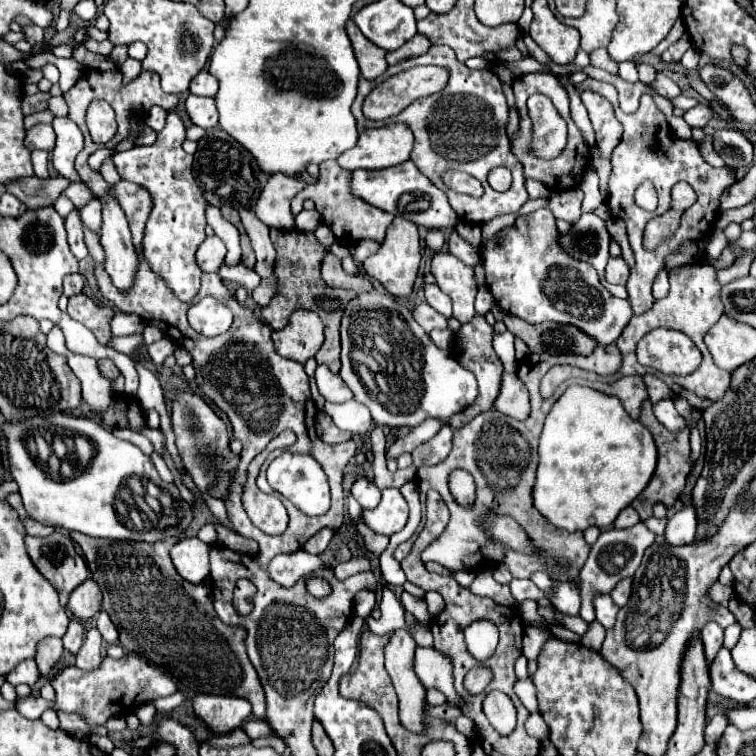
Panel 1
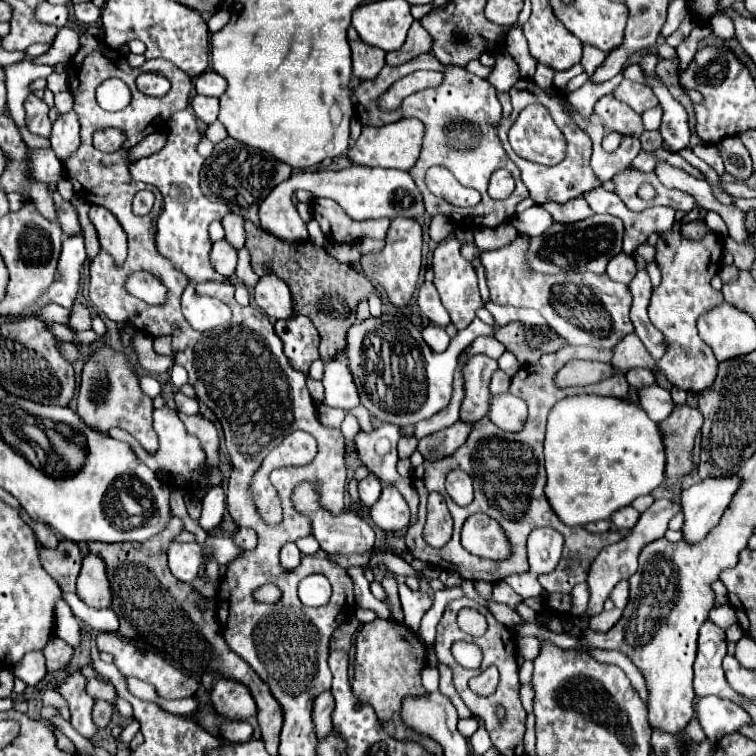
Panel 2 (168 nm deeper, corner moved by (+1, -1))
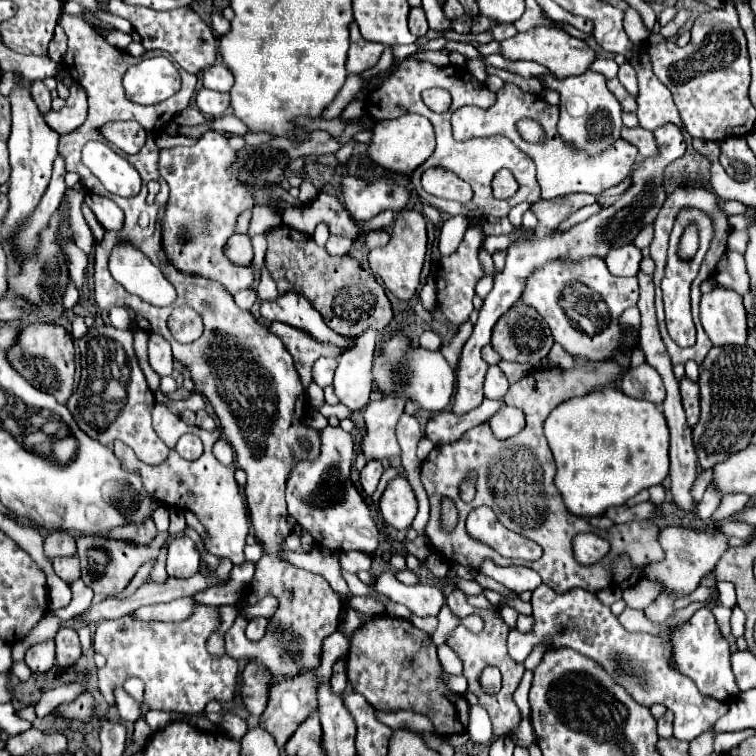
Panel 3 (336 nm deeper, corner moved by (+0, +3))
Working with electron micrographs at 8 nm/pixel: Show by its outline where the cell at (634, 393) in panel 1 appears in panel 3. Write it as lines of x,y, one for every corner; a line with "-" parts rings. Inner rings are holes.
573,357
573,361
575,361
573,369
561,369
559,365
539,367
539,369
533,369
531,373
527,373
517,383
510,385
504,401
509,406
525,411
526,425
521,433
517,433
511,439
497,439
493,435
489,423
481,423
481,425
473,427
471,431
467,431
459,441
435,447
429,453
429,457
421,463
421,481
429,495
429,501
441,503
443,497
449,497
449,499
453,499
453,503
457,505
457,511
459,511
459,523
453,533
445,533
443,529
437,527
435,513
425,527
425,537
449,563
459,563
459,565
473,567
473,569
479,569
479,565
485,559
493,559
495,565
503,565
503,567
515,563
515,559
505,559
499,553
491,551
491,547
487,547
487,545
469,545
469,535
465,531
465,519
467,519
467,513
479,505
491,507
507,529
541,545
543,557
535,563
523,561
523,565
537,571
541,575
543,583
549,585
555,593
569,591
571,587
583,587
583,589
595,593
595,591
599,591
599,587
609,587
611,579
607,579
607,563
611,563
611,559
615,559
615,555
621,555
621,553
627,553
637,567
663,559
663,551
657,543
659,529
653,521
613,525
611,529
601,531
601,529
595,529
587,519
579,519
579,517
571,515
567,511
567,507
563,507
563,499
553,483
555,461
553,461
551,449
547,445
547,439
543,435
543,421
551,413
551,409
557,407
559,403
563,403
571,397
587,395
597,387
613,385
613,381
621,379
621,373
623,373
623,367
611,359
591,361
585,357
-
471,471
477,473
477,479
475,479
477,493
475,493
475,501
471,501
471,505
469,505
469,503
461,501
459,485
467,479
467,475
-
579,533
595,533
601,539
609,541
611,551
601,559
601,569
587,569
585,565
577,563
577,559
573,555
573,537

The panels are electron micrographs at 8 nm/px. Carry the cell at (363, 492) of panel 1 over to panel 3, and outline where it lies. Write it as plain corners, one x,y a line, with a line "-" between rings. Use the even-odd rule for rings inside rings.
377,459
369,461
369,463
363,467
359,481
361,481
361,487
363,487
363,491
365,491
367,495
373,495
373,491
377,489
377,483
379,483
379,479
381,479
381,475
383,475
383,467
381,467
381,461
377,461

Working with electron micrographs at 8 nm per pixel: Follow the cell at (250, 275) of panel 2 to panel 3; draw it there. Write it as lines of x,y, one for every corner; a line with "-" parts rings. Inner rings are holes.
265,235
251,237
251,243
253,243
253,263
251,263
251,267
253,269
261,269
263,267
263,257
265,257
265,249
267,249

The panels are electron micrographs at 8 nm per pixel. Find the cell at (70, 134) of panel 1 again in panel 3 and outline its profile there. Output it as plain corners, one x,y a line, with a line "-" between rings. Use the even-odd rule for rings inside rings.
71,85
71,107
63,107
61,111
49,111
45,115
47,125
59,135
67,135
75,131
87,117
87,97
79,85

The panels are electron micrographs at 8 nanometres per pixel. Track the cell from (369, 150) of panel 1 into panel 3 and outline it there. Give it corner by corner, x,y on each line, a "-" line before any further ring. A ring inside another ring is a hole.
407,113
407,115
401,115
397,119
389,119
389,121
379,121
379,123
375,123
371,133
373,133
373,137
371,137
371,143
367,147
367,155
371,157
373,163
377,163
389,171
409,175
435,149
435,133
433,133
431,123
425,117
415,115
415,113

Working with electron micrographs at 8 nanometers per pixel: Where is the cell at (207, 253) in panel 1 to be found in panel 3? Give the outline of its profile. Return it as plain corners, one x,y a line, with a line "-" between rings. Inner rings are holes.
233,235
227,241
225,255
235,265
251,265
253,259
253,247
249,235

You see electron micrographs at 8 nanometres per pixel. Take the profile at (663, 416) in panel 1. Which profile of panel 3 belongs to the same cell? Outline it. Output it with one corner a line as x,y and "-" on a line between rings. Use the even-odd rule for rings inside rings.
647,363
635,369
627,369
627,373
621,379
621,389
635,399
645,399
655,403
659,409
665,399
665,387
661,375

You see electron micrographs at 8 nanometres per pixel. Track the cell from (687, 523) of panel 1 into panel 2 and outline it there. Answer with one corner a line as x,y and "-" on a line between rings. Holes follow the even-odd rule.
710,477
682,491
682,511
686,523
682,527
688,543
698,543
718,523
734,493
740,487
740,477

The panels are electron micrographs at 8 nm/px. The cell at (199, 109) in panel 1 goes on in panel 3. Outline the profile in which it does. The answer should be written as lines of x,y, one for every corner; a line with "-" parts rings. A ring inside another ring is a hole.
201,89
197,93
197,107
203,115
207,117
221,117
229,109
229,93
219,93
219,91
209,91

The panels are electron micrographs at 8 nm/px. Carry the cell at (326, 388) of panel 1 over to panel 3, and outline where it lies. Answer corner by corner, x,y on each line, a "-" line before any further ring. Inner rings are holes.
369,327
357,341
351,351
345,351
339,357
339,365
333,379
335,395
343,405
353,411
363,409
369,403
371,395
371,359
375,351
377,331

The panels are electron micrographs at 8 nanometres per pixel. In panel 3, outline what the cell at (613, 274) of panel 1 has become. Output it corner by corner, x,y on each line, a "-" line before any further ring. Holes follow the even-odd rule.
629,243
623,245
615,251
609,251
607,259
605,259
611,275
619,275
619,277
633,277
639,273
639,263
641,263
641,251

